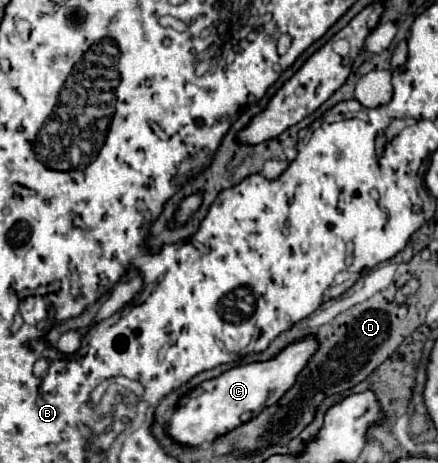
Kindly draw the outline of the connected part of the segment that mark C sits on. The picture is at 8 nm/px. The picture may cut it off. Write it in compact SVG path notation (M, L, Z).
M305 336L301 340L285 346L277 356L265 362L251 362L235 366L221 376L203 382L199 396L187 396L175 408L167 432L181 444L201 446L203 442L213 442L215 438L227 434L229 430L255 418L263 408L279 402L279 398L295 384L297 374L315 356L319 342L315 336Z

